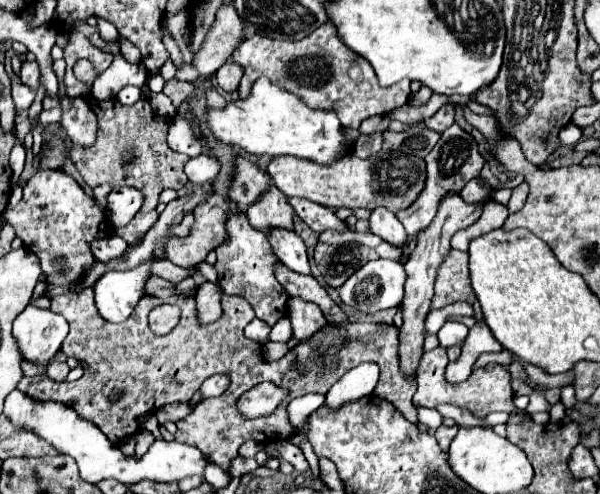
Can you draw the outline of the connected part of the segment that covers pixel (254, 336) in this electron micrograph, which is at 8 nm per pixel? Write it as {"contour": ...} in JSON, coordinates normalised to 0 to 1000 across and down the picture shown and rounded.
{"contour":[[[422,646],[422,650],[408,662],[408,682],[418,686],[418,690],[428,690],[428,694],[442,694],[448,670],[452,670],[448,658],[435,654],[432,646]]]}

